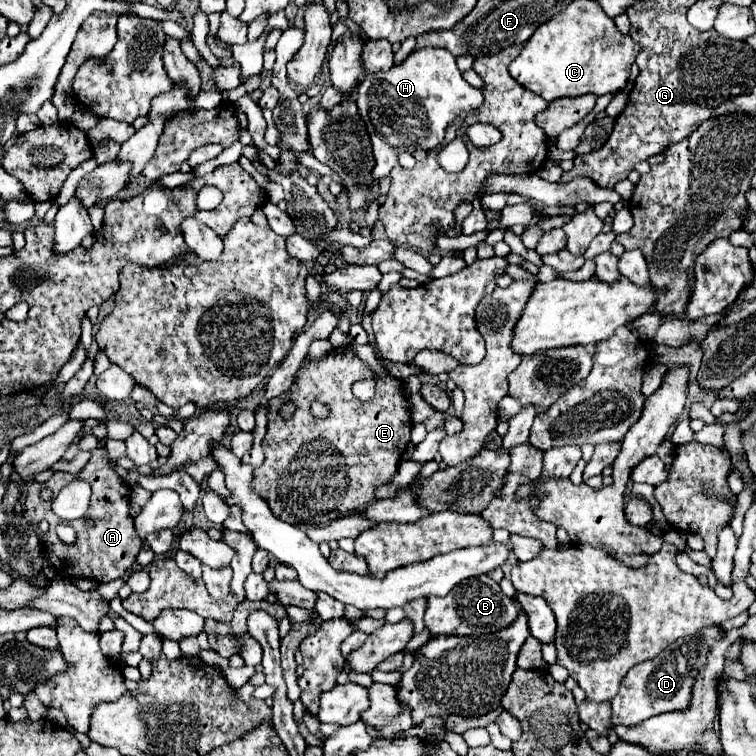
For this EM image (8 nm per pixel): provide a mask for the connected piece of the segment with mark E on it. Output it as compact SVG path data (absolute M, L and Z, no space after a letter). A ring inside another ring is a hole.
M352 346L334 348L322 360L316 360L316 362L306 360L306 364L308 366L296 372L296 378L290 390L270 400L268 426L266 426L268 432L262 442L266 458L264 458L264 464L254 472L254 480L252 480L254 492L258 492L260 496L268 500L274 516L298 528L324 526L340 516L348 516L348 512L364 510L374 500L374 490L392 480L402 460L402 454L406 446L410 444L410 430L412 430L410 404L408 404L408 392L404 388L404 382L390 374L380 378L370 368L370 364L362 362L356 356ZM366 378L376 380L376 396L368 402L360 402L352 394L352 384ZM286 400L294 400L298 406L298 412L294 414L292 420L284 420L280 416L280 406ZM314 400L320 400L330 406L332 410L330 418L316 420L310 414L310 404Z

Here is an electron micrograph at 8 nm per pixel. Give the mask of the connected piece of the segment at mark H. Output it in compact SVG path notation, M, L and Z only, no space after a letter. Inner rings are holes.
M442 48L414 50L402 64L392 66L388 72L366 74L356 88L356 104L374 148L376 164L372 178L382 180L390 174L398 164L398 148L406 148L410 154L418 148L436 148L444 138L446 126L454 118L476 110L482 102L482 92L462 78L456 58Z

